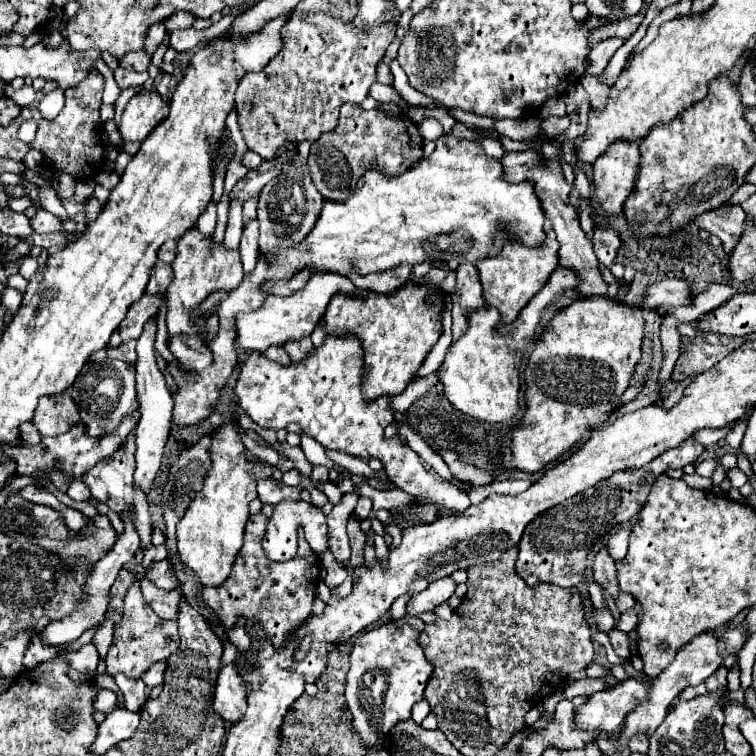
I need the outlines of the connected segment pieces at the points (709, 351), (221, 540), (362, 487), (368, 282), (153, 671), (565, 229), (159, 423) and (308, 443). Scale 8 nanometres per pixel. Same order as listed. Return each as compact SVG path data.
M697 330L695 338L681 338L681 356L673 368L673 382L683 382L685 378L695 378L701 372L713 368L713 364L719 362L719 358L725 358L729 352L739 348L745 338L737 336L725 336L725 334L713 334Z
M223 422L219 430L209 436L213 440L213 468L205 478L203 490L197 492L177 524L177 548L181 562L193 570L201 586L217 588L229 578L233 560L241 550L243 530L249 518L249 502L257 498L257 476L271 476L271 466L267 462L253 464L245 458L245 446L229 422Z
M367 480L357 484L357 488L359 488L361 496L371 498L371 502L373 502L373 510L371 510L370 517L361 522L360 527L363 532L371 529L371 522L376 518L377 510L381 510L381 508L389 508L389 510L407 508L407 506L411 506L417 500L411 494L403 492L403 490L377 490Z
M401 264L393 270L385 270L385 272L373 272L373 274L359 274L355 270L349 272L349 280L353 284L357 284L357 288L361 290L375 290L375 292L393 292L397 290L401 284L405 284L409 280L411 274L411 264Z
M165 660L163 662L155 662L141 678L143 678L143 682L147 684L147 686L157 686L157 684L161 684L163 682L163 672L165 672L165 668L167 668L167 664L165 664Z
M547 160L545 162L547 168L545 170L535 170L531 172L527 178L533 180L537 184L537 192L541 192L541 200L545 200L545 212L547 212L547 218L551 220L551 226L557 234L557 240L559 240L559 264L561 266L567 266L571 270L575 270L581 278L581 284L575 288L581 296L605 296L607 294L607 284L603 282L601 274L599 274L599 268L597 268L597 256L593 252L593 244L587 240L585 232L581 230L579 226L579 216L577 212L573 210L571 202L569 202L569 184L565 182L563 178L563 172L561 172L561 166L557 162L551 162Z
M151 318L149 324L145 324L145 332L141 334L141 338L137 340L137 400L139 400L139 426L135 430L137 434L137 452L135 452L135 460L137 460L137 468L135 468L135 486L139 490L143 490L145 494L151 492L153 488L153 480L159 472L161 466L161 456L169 438L169 430L171 430L171 418L173 418L173 396L167 390L165 378L157 368L155 362L155 354L153 354L153 342L155 342L155 320Z
M291 423L286 427L286 430L300 435L301 449L312 466L322 465L327 467L329 470L334 467L338 471L338 466L332 462L331 459L327 458L325 448L314 438L300 430L298 424Z

